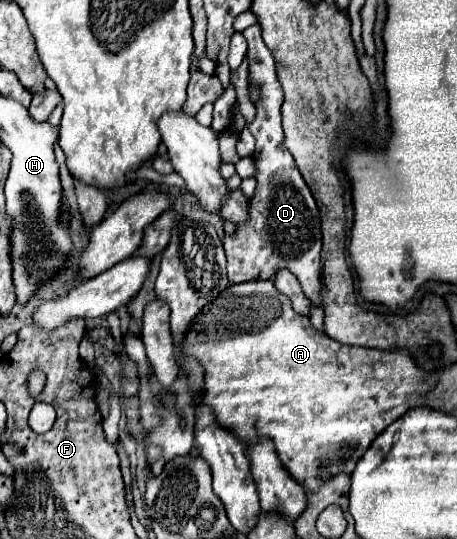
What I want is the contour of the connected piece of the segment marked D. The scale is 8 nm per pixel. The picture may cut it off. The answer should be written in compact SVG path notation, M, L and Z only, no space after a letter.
M252 25L243 31L247 41L249 76L259 86L259 98L255 100L255 119L249 130L255 138L255 180L257 188L249 200L247 224L237 224L235 232L225 234L227 270L231 282L249 280L273 280L281 268L287 268L301 284L305 296L311 300L321 294L321 220L317 204L307 188L291 152L283 146L281 128L281 104L283 90L275 74L275 60L261 38L261 28Z

